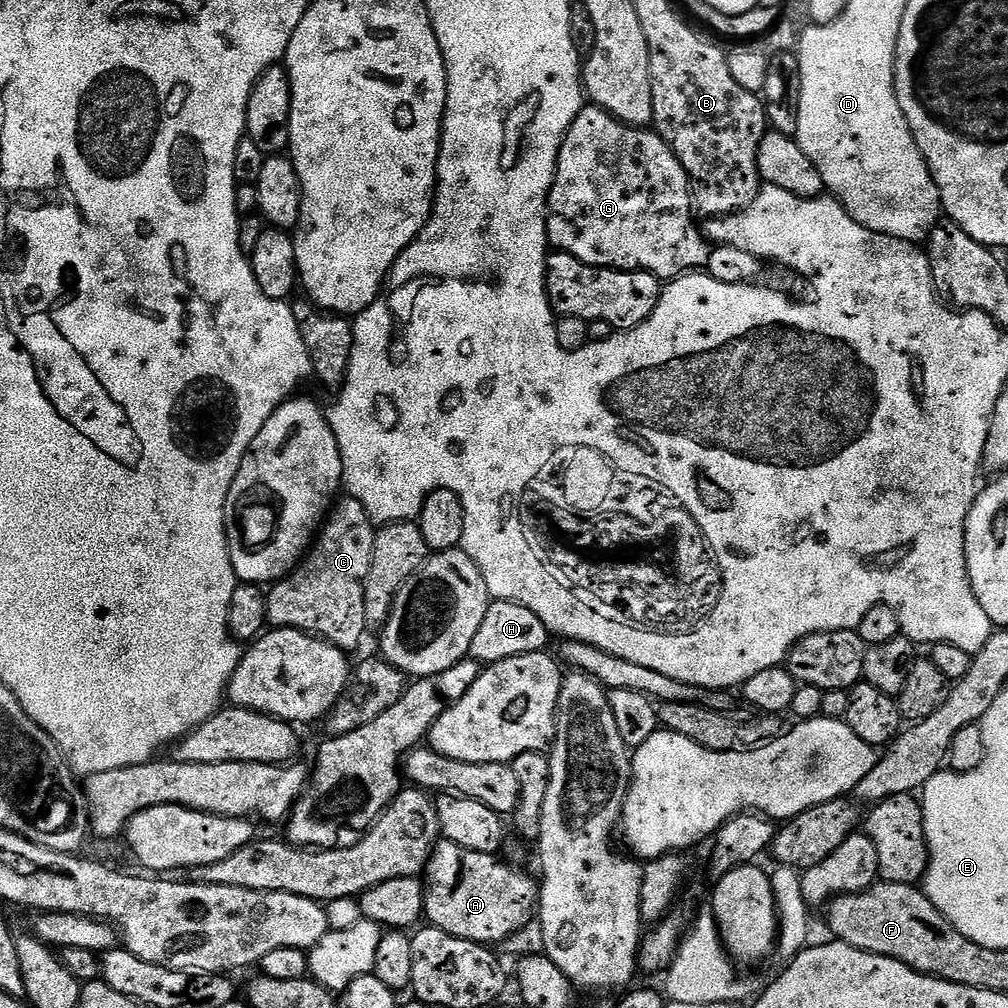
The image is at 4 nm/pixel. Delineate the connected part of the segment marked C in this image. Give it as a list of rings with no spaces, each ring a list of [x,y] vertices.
[[[350,495],[337,499],[304,559],[284,579],[277,580],[267,589],[268,624],[272,628],[293,628],[310,636],[319,636],[336,648],[353,650],[352,648],[358,647],[368,628],[364,583],[370,574],[375,537],[376,528],[373,520],[366,514],[366,506],[362,506],[362,502]]]

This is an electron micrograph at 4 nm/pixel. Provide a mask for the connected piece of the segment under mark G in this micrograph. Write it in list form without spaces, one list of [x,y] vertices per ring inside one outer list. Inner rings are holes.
[[[585,106],[574,118],[570,130],[564,136],[564,141],[556,163],[556,177],[548,192],[548,243],[557,252],[565,252],[578,258],[584,264],[593,264],[596,268],[622,268],[625,272],[649,272],[659,276],[661,281],[668,282],[673,278],[700,270],[708,263],[710,255],[709,242],[705,233],[696,229],[697,217],[694,215],[690,181],[682,162],[670,150],[670,146],[662,139],[659,132],[651,127],[632,128],[620,120],[615,120],[609,112],[595,106]]]

